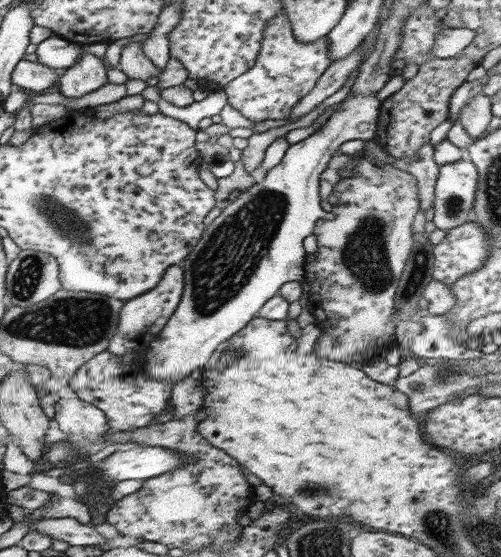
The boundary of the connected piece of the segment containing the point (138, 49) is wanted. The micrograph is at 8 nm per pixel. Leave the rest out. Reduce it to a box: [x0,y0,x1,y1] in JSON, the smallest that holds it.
[119,41,162,81]

